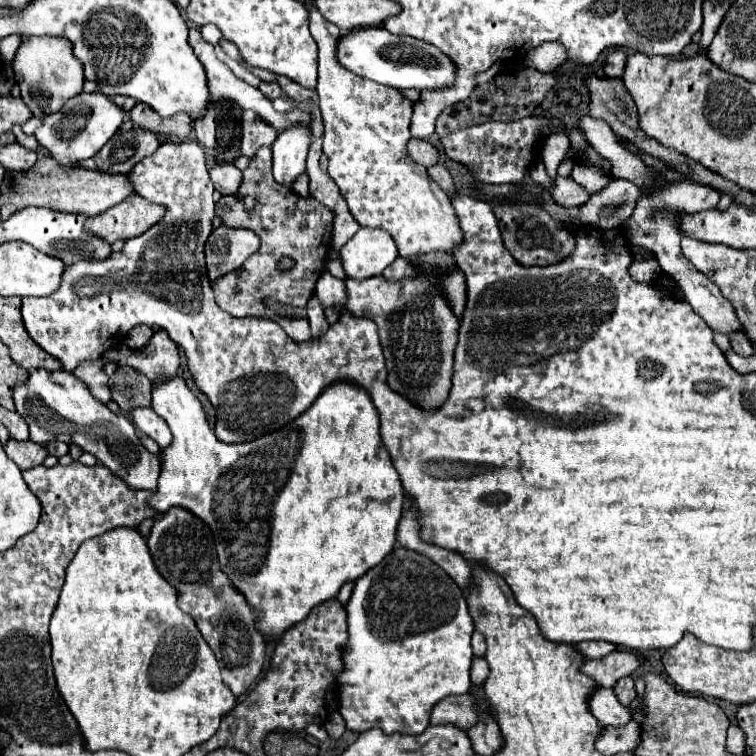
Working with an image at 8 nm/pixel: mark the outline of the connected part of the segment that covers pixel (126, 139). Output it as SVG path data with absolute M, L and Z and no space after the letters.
M126 117L122 129L118 129L110 143L104 145L104 149L98 151L92 159L82 161L80 165L84 169L124 175L130 173L130 169L146 155L154 153L158 145L158 137L154 137L152 133L142 133L142 129L138 129L138 125L134 125L130 117Z

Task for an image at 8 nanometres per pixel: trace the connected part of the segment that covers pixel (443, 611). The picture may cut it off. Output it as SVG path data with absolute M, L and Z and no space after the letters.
M394 549L390 555L386 555L382 559L382 563L378 563L370 573L366 573L366 577L360 577L354 585L352 597L346 603L346 613L348 613L348 643L342 649L342 661L344 661L344 669L342 673L338 673L336 681L338 681L338 693L340 693L340 715L346 721L346 727L350 731L368 731L372 727L382 729L384 733L422 733L428 725L430 725L430 711L432 707L448 697L448 695L464 695L470 691L470 665L472 665L472 647L470 647L470 637L474 631L474 623L472 617L468 613L468 605L466 605L466 597L462 593L462 589L428 557L410 551L410 549Z

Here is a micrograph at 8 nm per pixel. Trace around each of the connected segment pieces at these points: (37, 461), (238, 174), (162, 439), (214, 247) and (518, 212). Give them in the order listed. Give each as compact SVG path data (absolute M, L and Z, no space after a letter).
M10 439L4 449L6 449L6 455L20 467L20 471L38 467L48 457L44 445L34 445L32 441L22 443L22 441L12 441Z
M216 163L210 169L210 179L216 191L222 195L234 195L242 183L242 171L232 163Z
M134 407L130 411L130 419L142 433L152 437L160 447L170 445L172 433L170 433L168 425L154 413L152 407Z
M216 227L206 241L206 271L210 283L230 271L242 267L242 263L256 253L260 239L250 229Z
M502 203L494 207L502 241L512 257L522 265L550 265L562 261L574 249L574 237L564 223L550 217L542 207L530 203Z

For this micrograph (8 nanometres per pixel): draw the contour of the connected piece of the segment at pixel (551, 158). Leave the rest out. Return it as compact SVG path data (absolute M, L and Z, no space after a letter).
M558 133L558 135L550 135L544 139L542 147L540 147L540 155L544 159L546 165L546 173L550 179L556 179L556 169L560 165L560 161L566 157L566 149L570 147L568 135L566 133Z

